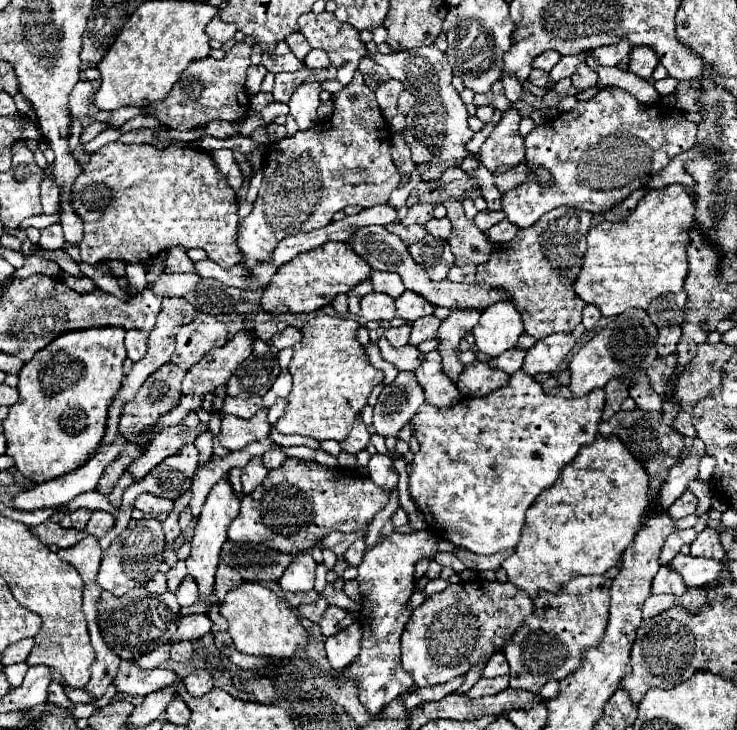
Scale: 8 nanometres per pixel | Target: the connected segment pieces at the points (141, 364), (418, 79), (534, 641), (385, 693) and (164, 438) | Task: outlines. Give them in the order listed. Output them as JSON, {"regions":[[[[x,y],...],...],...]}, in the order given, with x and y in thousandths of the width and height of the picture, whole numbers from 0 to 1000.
{"regions":[[[[224,407],[224,410],[221,410],[221,421],[218,421],[218,426],[216,426],[216,432],[213,432],[213,445],[210,445],[210,451],[202,456],[202,470],[199,470],[202,478],[199,478],[199,486],[197,486],[191,495],[180,497],[180,505],[178,505],[178,511],[170,516],[167,530],[164,530],[164,536],[159,538],[159,547],[153,547],[153,560],[148,560],[148,579],[145,579],[142,607],[148,607],[148,601],[156,601],[156,596],[159,596],[159,582],[161,582],[161,571],[164,571],[167,555],[170,555],[175,547],[180,547],[180,541],[186,538],[186,533],[191,530],[191,525],[194,525],[205,511],[210,511],[221,497],[232,495],[237,459],[240,459],[243,448],[248,448],[251,442],[256,442],[256,440],[262,437],[265,429],[267,429],[267,423],[265,423],[262,418],[256,418],[248,407]]],[[[590,62],[533,70],[528,75],[503,75],[514,89],[525,95],[533,108],[541,108],[552,125],[560,125],[566,141],[552,158],[552,174],[547,185],[558,201],[563,223],[593,223],[607,221],[612,229],[623,229],[631,215],[631,196],[645,185],[634,171],[634,149],[623,127],[612,116],[612,89],[598,67]]],[[[805,788],[794,793],[777,793],[767,815],[729,815],[723,823],[723,842],[682,886],[682,897],[693,914],[693,944],[731,947],[748,930],[767,930],[788,911],[791,892],[815,881],[829,829],[829,812],[818,799],[821,790]]],[[[560,727],[552,733],[531,730],[506,752],[498,752],[493,771],[487,774],[484,796],[493,815],[487,853],[493,862],[493,881],[484,908],[479,908],[479,914],[468,914],[460,922],[474,925],[487,936],[487,958],[501,977],[517,974],[517,968],[531,963],[536,955],[541,955],[560,938],[558,925],[547,919],[541,903],[544,900],[541,873],[558,842],[558,837],[547,832],[552,829],[563,807],[560,796],[563,771],[571,766],[590,766],[590,760],[596,758],[593,741],[596,741],[593,733],[585,727]]],[[[273,579],[267,588],[254,588],[254,585],[248,585],[248,582],[227,585],[224,590],[218,590],[218,593],[213,596],[213,601],[199,612],[199,618],[197,618],[189,629],[183,629],[170,645],[172,645],[183,659],[194,656],[194,653],[197,653],[210,637],[216,637],[224,626],[237,623],[237,621],[246,615],[246,610],[262,607],[265,599],[267,599],[273,590],[278,590],[278,582],[275,582],[275,579]]]]}

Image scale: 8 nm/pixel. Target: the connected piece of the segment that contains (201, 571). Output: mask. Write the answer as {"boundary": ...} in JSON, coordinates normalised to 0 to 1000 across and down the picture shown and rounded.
{"boundary":[[[303,653],[297,662],[292,662],[286,667],[286,673],[281,678],[281,686],[273,697],[273,705],[270,705],[270,714],[267,714],[267,722],[265,722],[265,733],[259,738],[259,760],[251,766],[256,788],[270,801],[270,821],[281,821],[281,818],[289,815],[297,755],[300,755],[303,744],[308,741],[308,722],[322,708],[322,703],[324,703],[324,684],[316,678],[316,670],[313,670],[308,653]]]}

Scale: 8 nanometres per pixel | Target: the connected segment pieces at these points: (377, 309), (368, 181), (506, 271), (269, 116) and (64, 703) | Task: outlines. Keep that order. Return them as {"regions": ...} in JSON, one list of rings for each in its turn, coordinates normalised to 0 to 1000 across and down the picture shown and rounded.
{"regions":[[[[501,401],[490,410],[490,434],[498,440],[531,440],[536,434],[536,410],[522,401]]],[[[484,97],[479,111],[468,116],[460,127],[452,130],[452,158],[444,166],[433,166],[427,174],[403,179],[398,188],[384,188],[373,196],[365,196],[360,215],[373,215],[373,256],[357,253],[343,289],[324,303],[322,336],[330,344],[335,368],[349,358],[365,358],[370,338],[389,322],[406,316],[427,316],[452,303],[452,295],[471,281],[490,281],[493,286],[525,278],[528,264],[541,256],[544,237],[531,215],[531,179],[512,144],[509,127],[493,114],[490,100]]],[[[756,284],[739,292],[723,311],[704,314],[701,322],[680,336],[672,336],[661,360],[647,363],[647,388],[661,388],[693,407],[710,434],[712,456],[737,464],[750,456],[775,456],[788,442],[794,415],[780,404],[777,388],[788,368],[788,355],[796,341],[794,325],[805,292],[780,284]]],[[[368,141],[362,149],[354,152],[354,160],[360,163],[360,168],[368,168],[370,163],[381,158],[389,159],[392,156],[392,147],[384,141]]],[[[75,933],[66,938],[66,955],[64,955],[64,960],[72,963],[72,966],[80,966],[80,968],[96,968],[96,966],[99,966],[99,963],[91,958],[85,941],[83,941],[80,936],[75,936]]]]}

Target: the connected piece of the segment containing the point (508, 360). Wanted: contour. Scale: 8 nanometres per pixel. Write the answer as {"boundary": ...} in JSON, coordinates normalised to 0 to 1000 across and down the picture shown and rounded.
{"boundary":[[[693,478],[693,481],[680,484],[680,486],[672,489],[672,492],[664,492],[661,500],[669,503],[669,505],[680,505],[680,508],[685,508],[688,514],[696,514],[699,508],[707,505],[710,489],[712,489],[712,481],[707,481],[707,478]]]}

